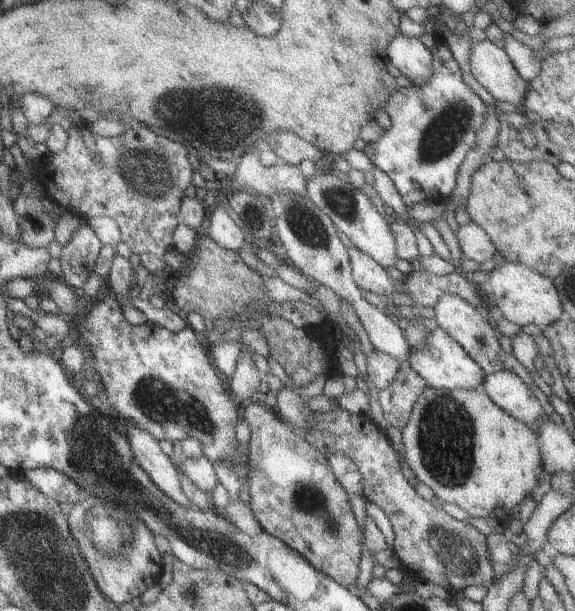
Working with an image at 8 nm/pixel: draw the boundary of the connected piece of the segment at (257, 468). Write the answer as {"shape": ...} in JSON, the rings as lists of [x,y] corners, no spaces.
{"shape":[[[262,403],[241,405],[240,421],[247,423],[249,428],[248,474],[243,483],[249,495],[248,506],[258,526],[290,547],[311,567],[330,577],[337,585],[349,589],[357,577],[363,537],[353,518],[347,494],[337,483],[326,457]]]}

